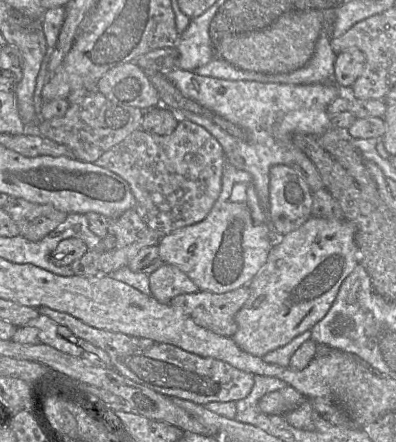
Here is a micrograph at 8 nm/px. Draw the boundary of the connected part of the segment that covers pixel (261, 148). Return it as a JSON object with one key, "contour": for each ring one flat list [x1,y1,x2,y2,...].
{"contour":[[177,67,170,70,167,76,184,97,244,129,247,139,240,140,204,117,186,110,172,110,175,114,180,114,180,118,188,119,209,131,221,145,227,162,252,176,260,205,266,215,269,205,270,168,277,164,291,166,292,149,294,149,292,137,295,134,319,136,332,128,327,107,340,96,335,83,292,85,247,80,233,81,200,76,193,71]]}

